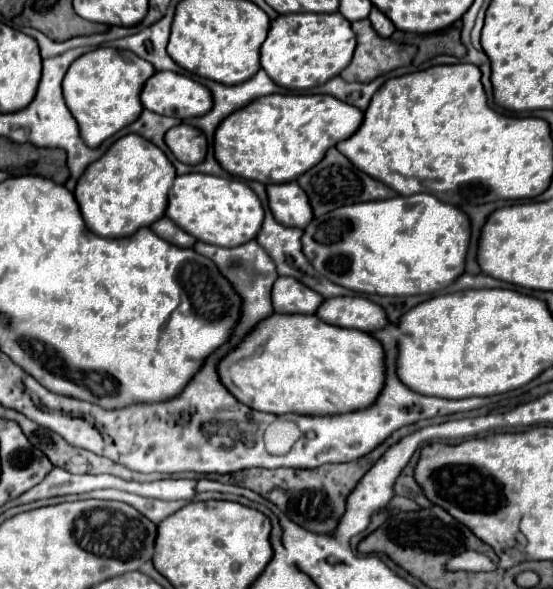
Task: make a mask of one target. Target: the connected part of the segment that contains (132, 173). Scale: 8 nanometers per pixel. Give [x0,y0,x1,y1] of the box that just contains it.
[74,133,176,237]

